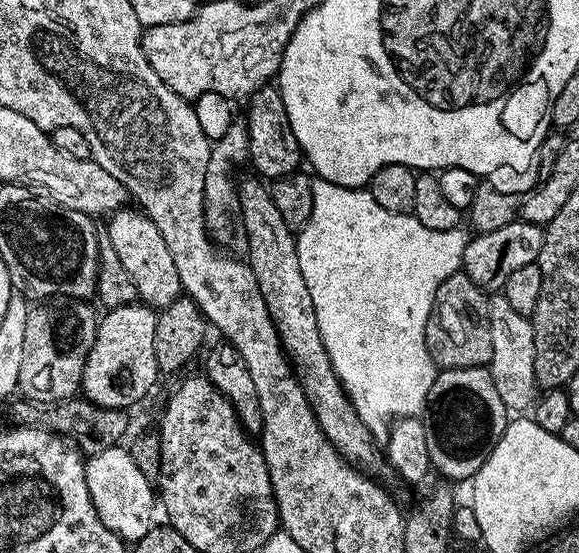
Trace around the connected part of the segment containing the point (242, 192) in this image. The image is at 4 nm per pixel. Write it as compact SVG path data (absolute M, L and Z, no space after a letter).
M250 177L238 183L241 214L247 233L245 258L253 276L257 276L261 296L265 296L267 315L277 328L283 350L303 386L317 424L336 452L348 462L367 472L384 468L385 458L380 443L371 435L371 430L365 428L361 416L357 416L350 396L339 383L329 352L325 352L325 344L317 328L317 312L313 312L313 296L309 296L309 288L305 288L305 276L301 276L301 264L297 260L296 231L285 224L284 217L271 199L271 190L263 187L266 185L258 177Z

